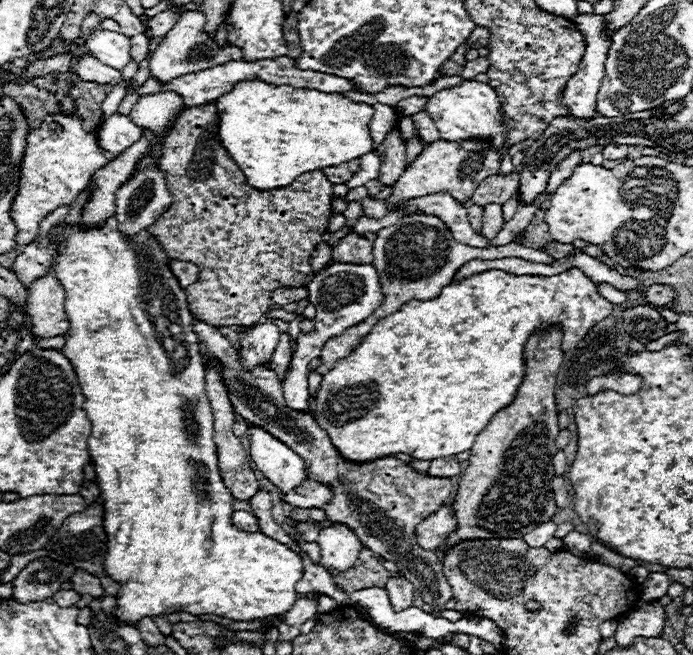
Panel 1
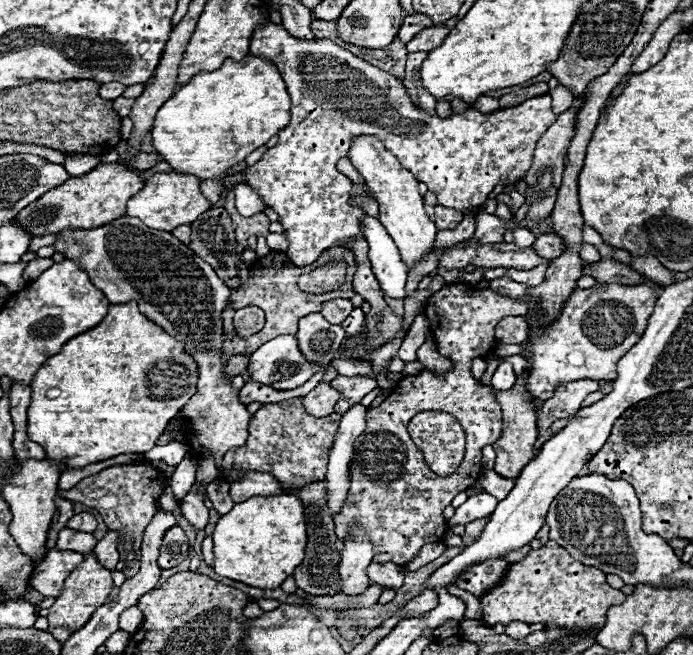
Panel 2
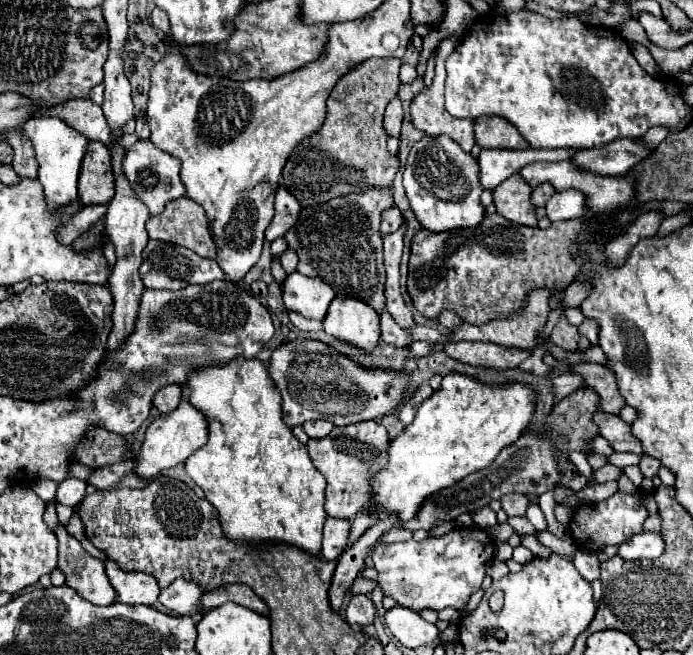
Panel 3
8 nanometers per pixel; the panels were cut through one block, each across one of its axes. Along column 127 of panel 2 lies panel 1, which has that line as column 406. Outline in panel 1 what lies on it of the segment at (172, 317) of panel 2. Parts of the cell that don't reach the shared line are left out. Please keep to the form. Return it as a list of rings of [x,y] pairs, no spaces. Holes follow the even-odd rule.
[[[412,214],[412,216],[404,216],[400,222],[396,222],[394,226],[388,226],[384,230],[376,232],[376,240],[374,240],[374,260],[372,264],[378,268],[380,272],[380,284],[382,284],[382,292],[384,292],[384,304],[372,314],[368,316],[368,320],[344,330],[340,336],[328,340],[328,344],[324,344],[324,352],[320,354],[320,366],[318,372],[324,376],[336,360],[346,358],[348,352],[352,352],[360,340],[372,330],[372,326],[396,312],[396,308],[400,308],[402,304],[406,304],[408,300],[428,300],[428,298],[436,298],[440,294],[440,290],[448,284],[454,282],[454,274],[456,270],[466,264],[468,260],[479,258],[482,260],[493,260],[498,258],[524,258],[524,260],[532,260],[532,262],[540,262],[540,264],[550,264],[556,262],[554,258],[550,258],[546,252],[540,250],[532,250],[514,242],[504,246],[491,246],[489,248],[472,248],[456,242],[452,238],[452,232],[448,230],[448,226],[436,218],[436,216],[426,216],[426,214]]]

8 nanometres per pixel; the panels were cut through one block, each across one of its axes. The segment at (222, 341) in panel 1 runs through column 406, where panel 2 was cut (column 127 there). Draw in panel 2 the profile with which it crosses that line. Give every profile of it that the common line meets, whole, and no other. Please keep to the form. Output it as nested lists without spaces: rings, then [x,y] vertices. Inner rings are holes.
[[[136,462],[136,464],[104,468],[102,472],[80,480],[70,490],[58,490],[58,496],[64,500],[70,500],[70,502],[82,502],[84,506],[98,510],[102,520],[108,524],[108,528],[118,530],[120,562],[116,566],[116,570],[124,572],[126,578],[130,578],[130,576],[134,576],[134,572],[138,572],[142,534],[144,534],[144,528],[148,526],[148,522],[152,520],[152,516],[160,510],[156,506],[156,502],[162,494],[162,488],[164,488],[164,474],[146,462]]]

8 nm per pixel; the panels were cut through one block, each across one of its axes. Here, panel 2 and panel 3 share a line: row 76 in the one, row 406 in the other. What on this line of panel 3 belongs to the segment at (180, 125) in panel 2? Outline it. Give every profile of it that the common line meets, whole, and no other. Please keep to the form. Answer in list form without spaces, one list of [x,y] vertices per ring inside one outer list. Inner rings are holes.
[[[238,358],[230,364],[194,368],[182,384],[182,398],[198,408],[208,422],[208,442],[186,460],[188,476],[204,490],[206,498],[220,512],[220,524],[228,538],[246,542],[290,542],[320,556],[326,480],[308,458],[306,446],[298,442],[282,420],[282,398],[258,358]]]

